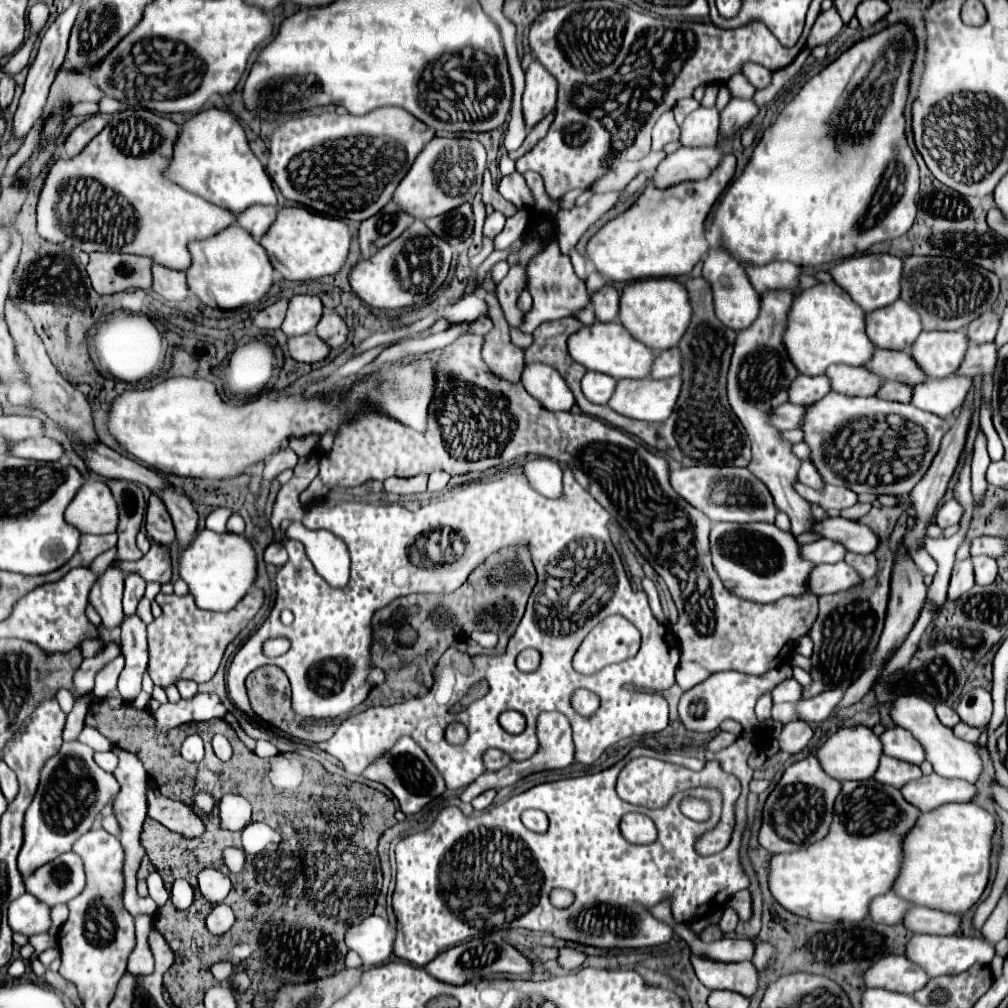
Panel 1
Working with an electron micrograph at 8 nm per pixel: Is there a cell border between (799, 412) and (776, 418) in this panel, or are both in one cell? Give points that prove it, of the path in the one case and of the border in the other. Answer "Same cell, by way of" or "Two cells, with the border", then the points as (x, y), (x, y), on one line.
Same cell, by way of (789, 423)

